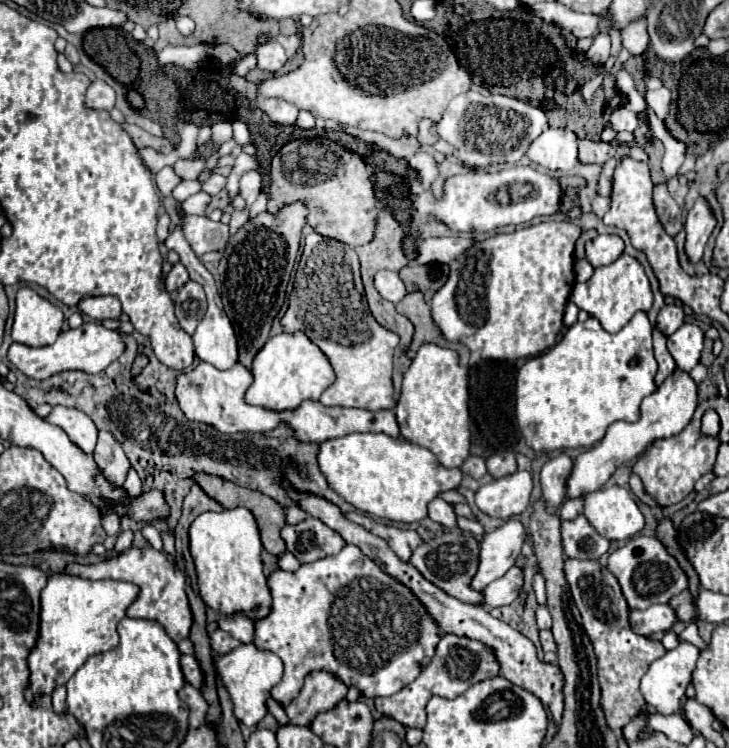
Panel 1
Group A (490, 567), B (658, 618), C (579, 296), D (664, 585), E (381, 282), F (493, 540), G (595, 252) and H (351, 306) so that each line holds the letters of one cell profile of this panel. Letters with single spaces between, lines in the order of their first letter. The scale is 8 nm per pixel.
A F
B
C
D
E
G
H

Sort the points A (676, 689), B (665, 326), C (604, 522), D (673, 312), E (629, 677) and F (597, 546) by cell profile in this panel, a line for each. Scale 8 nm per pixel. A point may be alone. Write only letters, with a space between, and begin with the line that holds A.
A
B D
C
E
F

